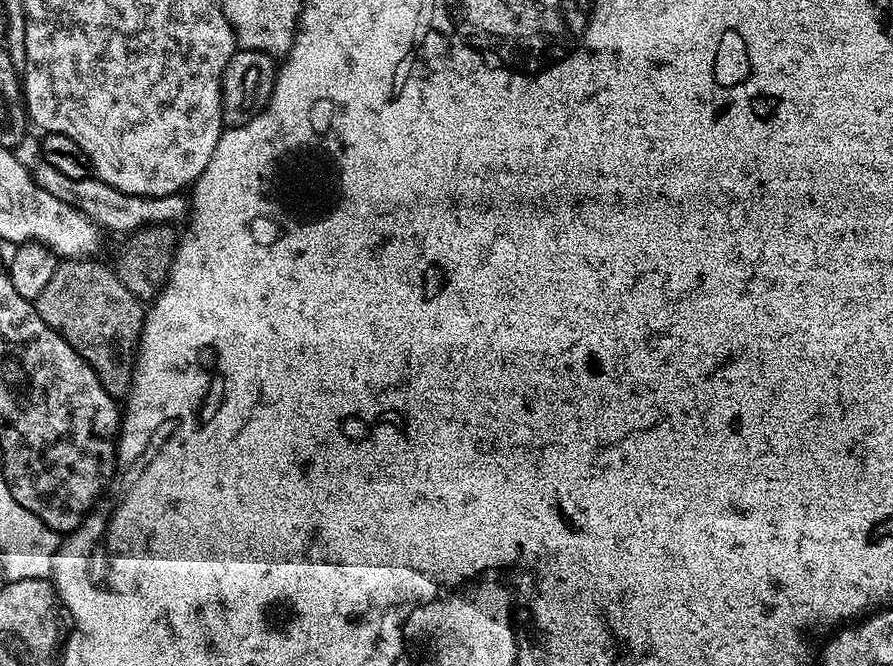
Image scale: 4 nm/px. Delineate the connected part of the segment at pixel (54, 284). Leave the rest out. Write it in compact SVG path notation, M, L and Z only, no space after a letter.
M64 258L54 270L54 278L46 282L42 294L34 301L38 314L46 326L50 326L62 337L75 352L96 372L96 377L104 384L104 389L113 396L120 398L128 391L132 383L132 366L136 354L136 346L140 343L140 332L144 328L145 309L136 295L118 278L115 267L106 265L100 258Z

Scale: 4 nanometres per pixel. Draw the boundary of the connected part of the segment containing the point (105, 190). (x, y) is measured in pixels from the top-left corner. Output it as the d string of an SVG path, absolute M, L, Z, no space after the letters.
M41 162L36 168L31 169L32 176L42 186L42 190L54 194L54 198L62 198L62 202L72 204L86 218L90 218L101 229L112 232L124 232L131 234L140 228L146 228L153 224L165 226L175 225L175 220L183 221L189 215L190 204L183 195L174 196L131 196L106 182L93 178L66 178L66 174L54 170L54 166Z

